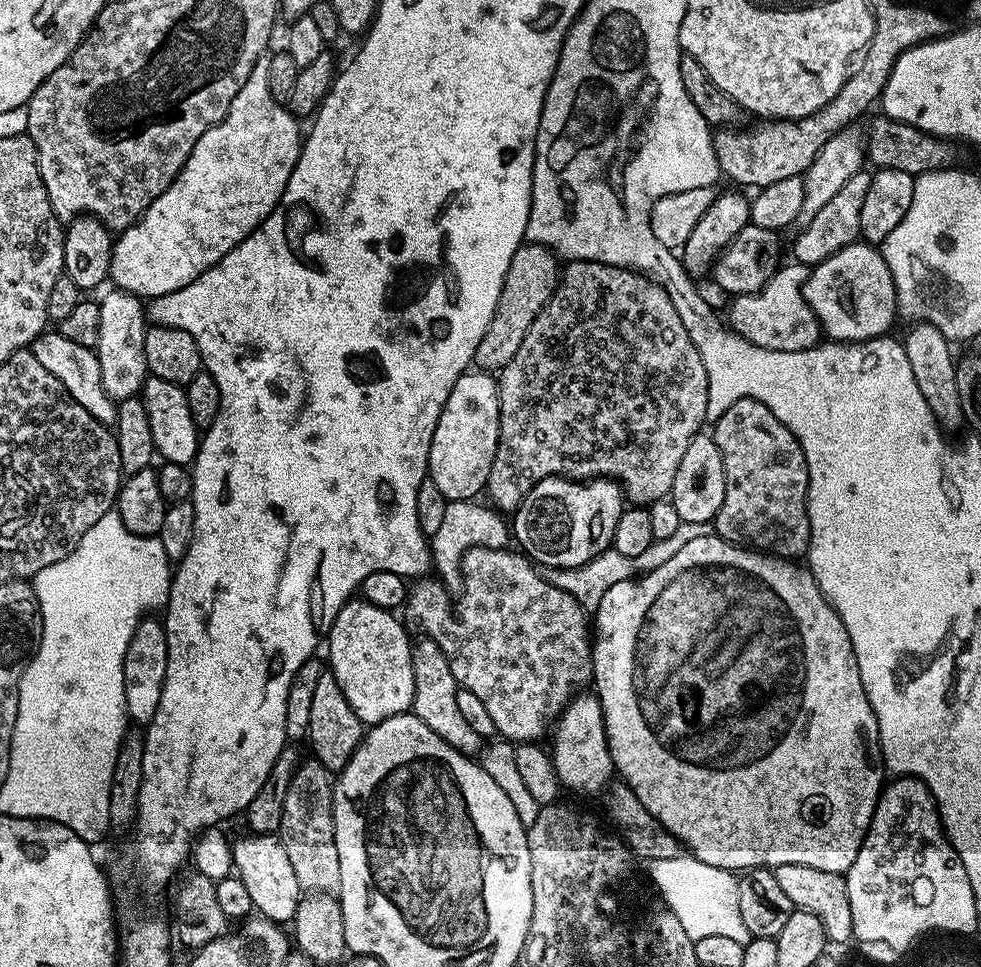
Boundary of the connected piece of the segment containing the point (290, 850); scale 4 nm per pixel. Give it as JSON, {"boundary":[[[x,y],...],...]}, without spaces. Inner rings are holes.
{"boundary":[[[314,758],[305,759],[296,768],[286,790],[278,838],[286,846],[286,855],[294,866],[301,889],[308,894],[332,894],[340,887],[338,846],[332,813],[333,777]]]}

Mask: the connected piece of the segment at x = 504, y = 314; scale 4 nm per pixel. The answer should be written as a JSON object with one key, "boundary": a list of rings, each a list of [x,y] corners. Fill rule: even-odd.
{"boundary":[[[525,242],[510,258],[510,270],[506,270],[506,278],[502,282],[502,294],[498,294],[498,306],[494,306],[494,318],[490,318],[490,326],[486,326],[486,334],[482,334],[482,342],[478,342],[478,350],[474,350],[472,364],[481,372],[498,374],[518,354],[518,346],[522,346],[522,338],[526,338],[526,330],[534,326],[534,318],[546,306],[546,302],[554,294],[560,282],[561,261],[552,249]]]}

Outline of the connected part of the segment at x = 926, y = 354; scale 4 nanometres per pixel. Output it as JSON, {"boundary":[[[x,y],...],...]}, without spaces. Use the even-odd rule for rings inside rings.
{"boundary":[[[913,323],[908,337],[902,343],[906,350],[906,358],[910,358],[910,366],[914,370],[914,379],[918,381],[918,390],[922,390],[922,398],[926,398],[926,406],[936,418],[941,429],[949,433],[956,432],[965,423],[962,402],[958,394],[958,378],[956,377],[957,357],[952,357],[953,345],[938,330],[929,324]]]}

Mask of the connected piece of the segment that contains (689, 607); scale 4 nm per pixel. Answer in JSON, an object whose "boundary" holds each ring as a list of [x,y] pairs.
{"boundary":[[[715,534],[686,542],[666,566],[658,566],[658,570],[637,580],[618,582],[618,586],[610,586],[610,590],[602,594],[602,602],[594,613],[592,675],[594,688],[596,684],[594,692],[604,711],[608,749],[619,779],[631,786],[638,802],[642,802],[691,855],[707,866],[731,870],[814,866],[814,870],[847,874],[850,866],[854,866],[882,791],[878,718],[870,706],[870,698],[866,698],[850,634],[846,634],[842,618],[832,609],[832,603],[824,597],[803,563],[739,548]]]}

